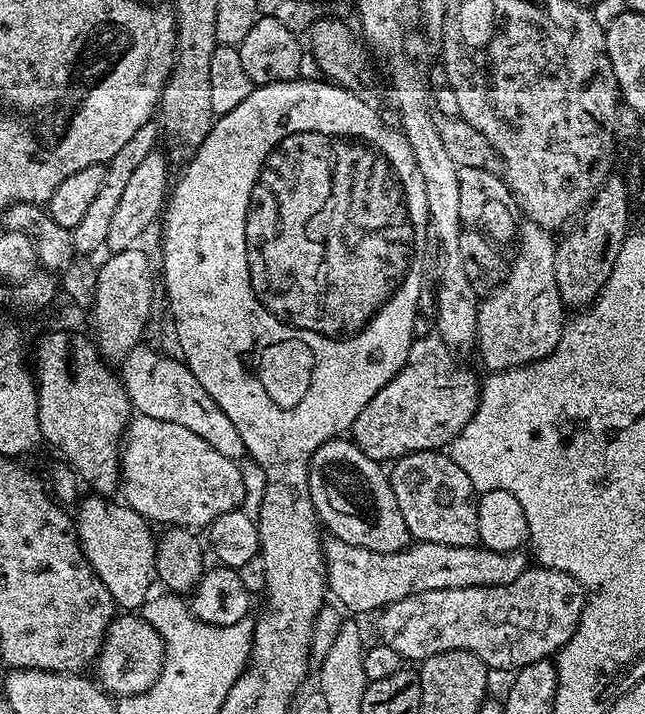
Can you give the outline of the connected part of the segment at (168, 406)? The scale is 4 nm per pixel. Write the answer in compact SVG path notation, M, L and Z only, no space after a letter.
M147 342L130 349L122 361L122 383L133 409L142 416L162 418L162 422L178 422L178 426L194 430L202 442L210 442L218 454L226 454L226 458L239 461L245 455L244 443L238 430L234 430L234 422L230 422L230 418L226 418L226 410L206 394L202 382L194 378L183 359L173 356L151 348Z

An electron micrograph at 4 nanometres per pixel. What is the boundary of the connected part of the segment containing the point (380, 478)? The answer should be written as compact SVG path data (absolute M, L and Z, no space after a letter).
M351 439L327 440L322 446L318 446L308 464L310 498L323 527L325 524L335 539L375 552L402 552L410 543L406 518L402 518L402 510L398 510L398 498L394 498L389 473L380 468L383 468L381 461L370 459Z

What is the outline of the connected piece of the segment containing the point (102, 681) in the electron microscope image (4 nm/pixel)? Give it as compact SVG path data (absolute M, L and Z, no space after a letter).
M120 614L104 636L104 645L94 661L95 679L113 697L137 696L147 690L164 669L164 643L140 614Z

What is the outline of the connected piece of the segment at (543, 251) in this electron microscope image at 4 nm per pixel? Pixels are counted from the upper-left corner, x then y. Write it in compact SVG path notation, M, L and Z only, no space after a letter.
M524 222L518 228L518 241L520 240L520 249L516 252L516 257L511 257L510 267L508 269L508 276L502 282L502 286L498 286L490 295L483 297L479 301L476 310L476 338L478 341L478 349L480 348L480 356L484 359L484 364L488 367L489 373L505 372L507 368L523 368L525 364L533 364L536 360L544 360L552 351L558 346L558 342L564 333L564 325L566 323L566 305L562 302L562 298L558 294L558 278L554 270L554 254L556 253L557 241L552 240L553 233L547 228L538 226L531 222Z

